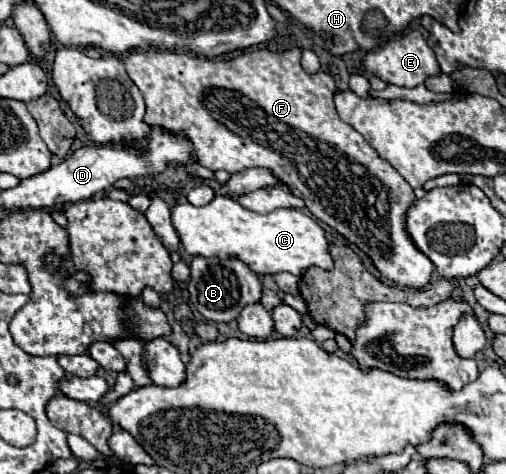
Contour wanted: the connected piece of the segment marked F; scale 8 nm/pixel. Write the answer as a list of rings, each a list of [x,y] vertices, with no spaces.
[[[290,47],[284,51],[272,51],[272,49],[248,49],[242,51],[238,57],[234,59],[206,59],[206,57],[198,57],[198,55],[190,55],[190,53],[176,53],[176,51],[132,51],[126,59],[126,73],[128,77],[136,83],[136,87],[140,89],[140,93],[144,95],[146,101],[146,115],[144,121],[148,125],[158,125],[158,127],[166,127],[166,131],[174,131],[174,135],[186,135],[186,139],[190,139],[192,147],[194,147],[194,157],[200,165],[208,167],[210,171],[218,171],[224,169],[228,173],[238,173],[250,167],[266,167],[268,171],[272,171],[272,175],[278,175],[278,179],[298,197],[302,197],[306,201],[306,207],[310,209],[310,213],[324,221],[326,225],[334,227],[338,233],[342,233],[350,243],[358,245],[376,265],[376,269],[386,277],[392,279],[396,285],[408,285],[408,287],[424,287],[430,281],[432,269],[434,265],[430,263],[430,259],[426,255],[422,255],[422,251],[418,251],[418,247],[414,247],[414,243],[410,243],[410,235],[406,235],[406,211],[410,211],[410,207],[414,207],[414,203],[418,201],[414,195],[414,189],[406,183],[406,179],[402,179],[402,175],[398,175],[398,171],[394,171],[394,167],[390,167],[390,163],[386,163],[386,159],[382,159],[368,143],[362,135],[358,135],[358,131],[354,131],[354,127],[350,127],[348,123],[342,123],[342,119],[338,119],[336,107],[334,107],[334,93],[336,93],[336,81],[332,79],[330,73],[326,73],[324,69],[318,69],[314,75],[306,73],[300,65],[300,47]]]

